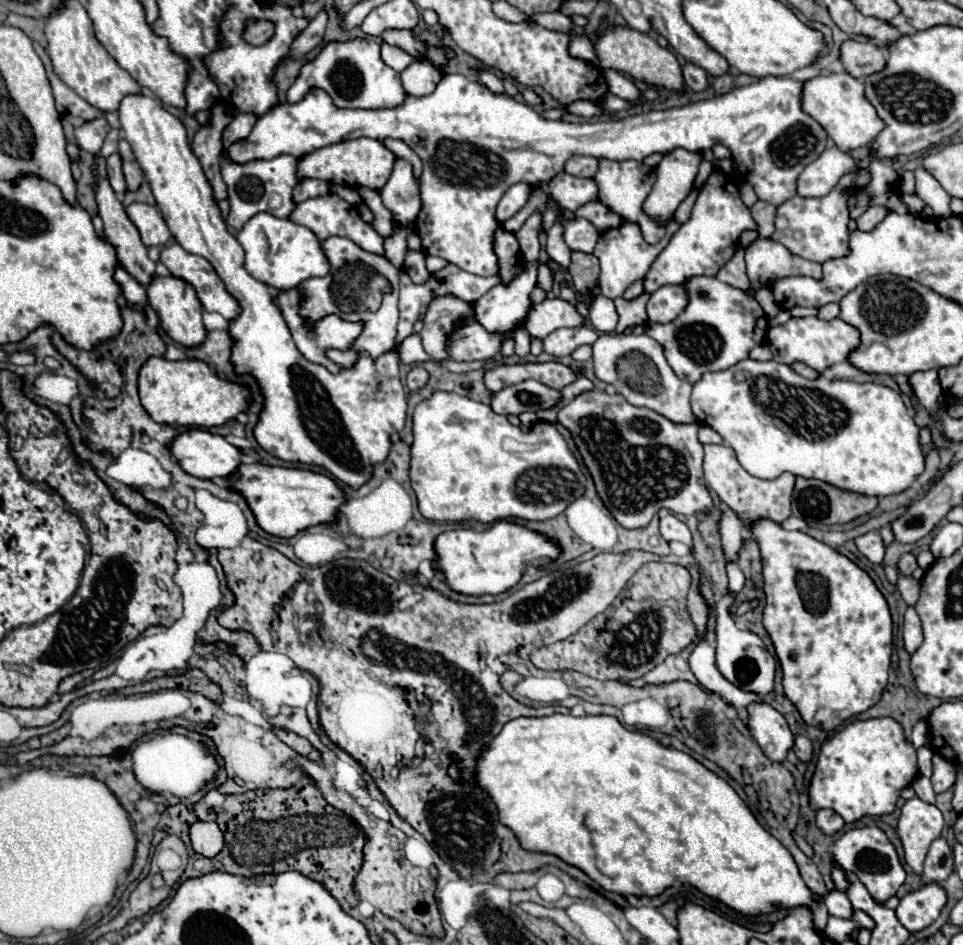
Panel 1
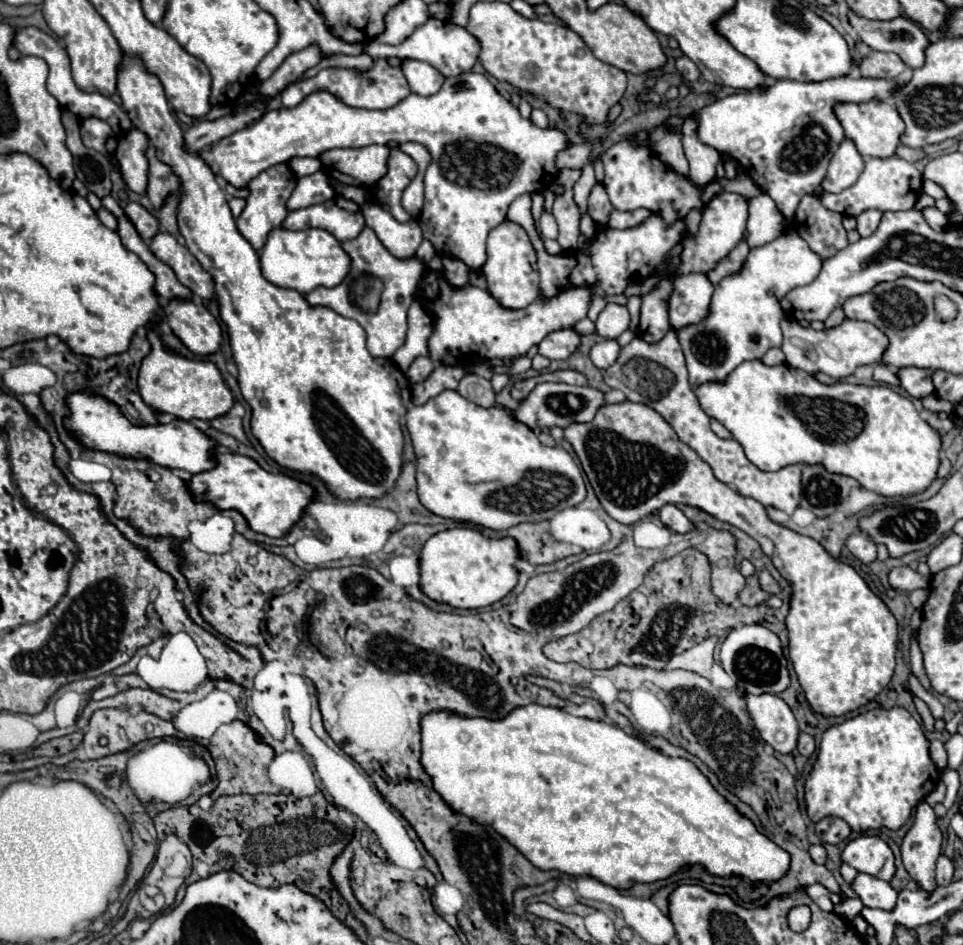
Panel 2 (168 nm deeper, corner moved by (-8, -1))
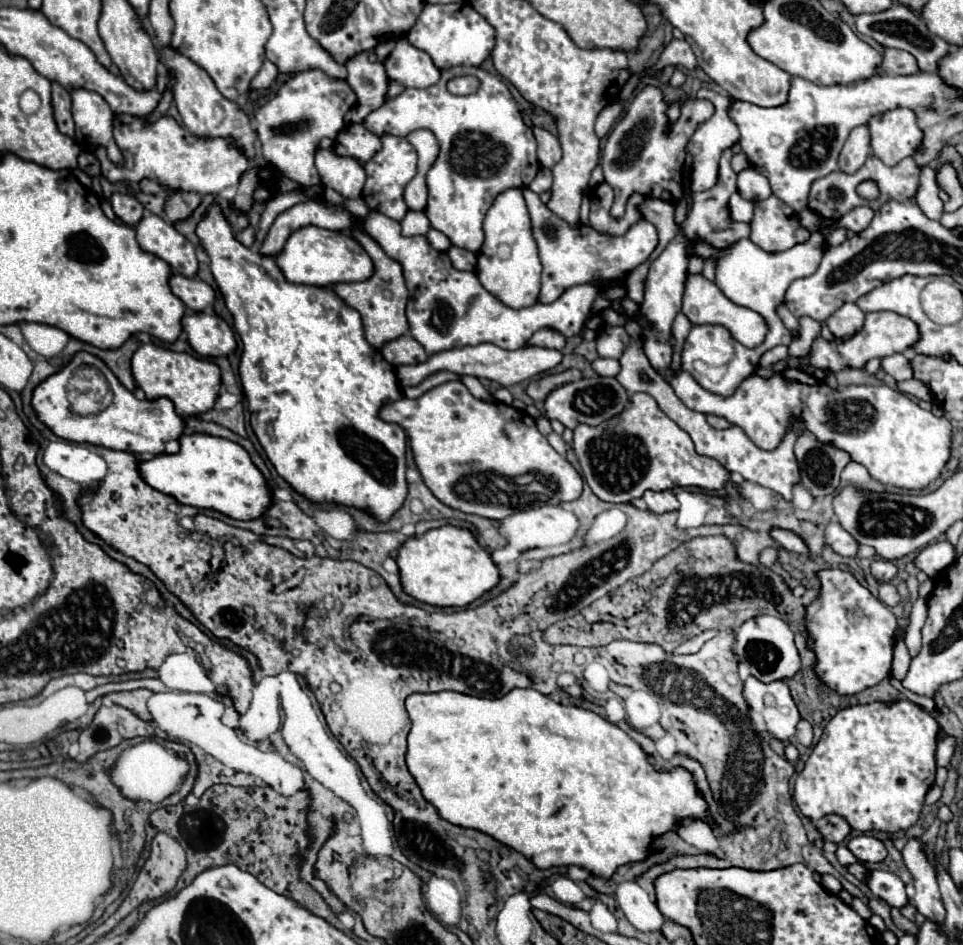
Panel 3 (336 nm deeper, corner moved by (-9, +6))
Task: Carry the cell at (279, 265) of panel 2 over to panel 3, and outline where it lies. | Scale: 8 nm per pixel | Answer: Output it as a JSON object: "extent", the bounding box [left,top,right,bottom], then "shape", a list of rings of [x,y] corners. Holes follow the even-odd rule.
{"extent":[275,226,373,286],"shape":[[[303,226],[295,230],[283,250],[275,256],[279,270],[287,282],[311,284],[311,286],[333,286],[337,282],[361,282],[373,274],[373,262],[365,250],[345,232],[333,232],[317,226]]]}

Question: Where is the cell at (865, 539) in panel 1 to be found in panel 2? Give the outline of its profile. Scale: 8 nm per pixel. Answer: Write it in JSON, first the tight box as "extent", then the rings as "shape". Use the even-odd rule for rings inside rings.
{"extent":[846,533,876,563],"shape":[[[852,533],[846,537],[846,547],[860,563],[872,563],[876,559],[876,545],[862,533]]]}

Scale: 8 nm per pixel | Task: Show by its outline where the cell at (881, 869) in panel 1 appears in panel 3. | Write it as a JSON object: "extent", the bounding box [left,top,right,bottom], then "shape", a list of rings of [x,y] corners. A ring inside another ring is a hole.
{"extent":[847,834,887,864],"shape":[[[859,834],[859,836],[851,838],[847,842],[847,848],[857,856],[859,862],[867,862],[867,864],[883,862],[887,856],[885,844],[881,840],[877,840],[875,836],[867,836],[867,834]]]}

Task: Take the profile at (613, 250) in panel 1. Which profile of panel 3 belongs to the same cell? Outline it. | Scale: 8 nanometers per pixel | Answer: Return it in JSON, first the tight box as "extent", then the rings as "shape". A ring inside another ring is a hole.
{"extent":[523,188,657,302],"shape":[[[523,188],[523,198],[531,214],[533,236],[537,240],[539,258],[543,264],[539,292],[541,302],[553,302],[553,298],[557,298],[561,290],[567,290],[569,286],[577,286],[581,282],[615,284],[623,280],[631,270],[635,270],[641,262],[645,262],[657,246],[657,228],[651,222],[639,220],[623,236],[611,236],[581,222],[575,228],[571,228],[567,222],[561,222],[561,218],[557,218],[539,200],[539,194],[531,192],[529,188]]]}

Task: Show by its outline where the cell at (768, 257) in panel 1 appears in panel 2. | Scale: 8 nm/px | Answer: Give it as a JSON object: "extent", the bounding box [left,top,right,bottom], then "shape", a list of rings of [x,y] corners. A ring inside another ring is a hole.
{"extent":[678,229,820,387],"shape":[[[790,229],[786,235],[764,247],[750,249],[744,269],[740,269],[740,273],[732,273],[732,277],[724,277],[724,281],[714,287],[710,315],[702,323],[688,325],[678,331],[690,373],[690,385],[698,387],[712,381],[722,383],[740,363],[762,359],[768,349],[780,347],[780,321],[784,317],[780,299],[794,287],[812,283],[820,269],[820,255],[808,249],[808,243],[796,233],[796,229]],[[754,335],[758,337],[756,343],[752,341]]]}

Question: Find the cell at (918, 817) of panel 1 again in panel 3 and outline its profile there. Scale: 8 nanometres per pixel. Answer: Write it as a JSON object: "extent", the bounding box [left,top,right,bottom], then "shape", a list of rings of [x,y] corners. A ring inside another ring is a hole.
{"extent":[901,838,945,922],"shape":[[[909,838],[905,848],[901,850],[905,866],[915,878],[913,902],[925,918],[935,920],[935,922],[943,922],[945,908],[941,902],[941,894],[939,894],[939,886],[937,886],[937,878],[935,878],[935,868],[927,860],[927,854],[923,848],[925,846],[919,838]]]}

